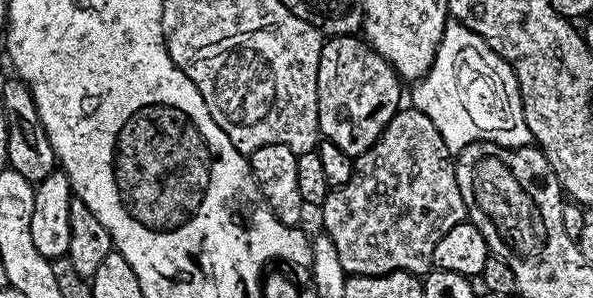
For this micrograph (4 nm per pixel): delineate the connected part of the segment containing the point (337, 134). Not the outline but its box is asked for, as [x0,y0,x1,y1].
[317,35,403,159]

